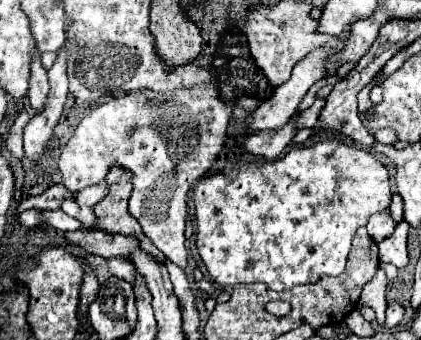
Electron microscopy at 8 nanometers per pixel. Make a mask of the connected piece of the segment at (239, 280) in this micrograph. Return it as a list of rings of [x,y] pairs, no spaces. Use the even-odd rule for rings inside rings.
[[[323,138],[313,146],[291,146],[285,156],[271,162],[227,160],[223,170],[201,178],[191,194],[197,220],[197,250],[213,282],[221,288],[263,282],[271,290],[287,290],[297,284],[317,282],[321,276],[337,276],[345,270],[357,228],[391,204],[389,172],[383,162],[339,138]]]

